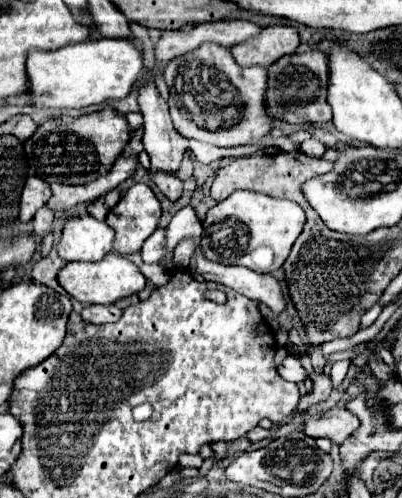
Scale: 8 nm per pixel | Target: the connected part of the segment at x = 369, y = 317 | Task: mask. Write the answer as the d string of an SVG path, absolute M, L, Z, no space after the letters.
M377 302L375 304L375 308L371 308L371 310L367 310L365 314L363 314L363 320L361 320L361 328L369 328L375 320L377 320L377 316L381 314L381 310L383 310L383 304L381 302Z

